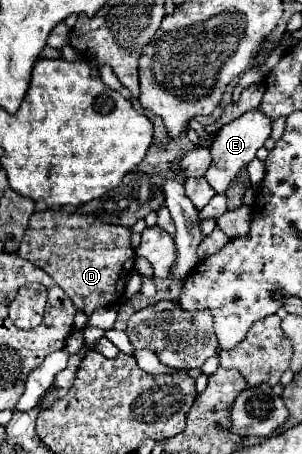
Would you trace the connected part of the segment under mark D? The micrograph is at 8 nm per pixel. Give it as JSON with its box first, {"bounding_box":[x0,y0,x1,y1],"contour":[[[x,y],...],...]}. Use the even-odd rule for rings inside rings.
{"bounding_box":[18,209,134,315],"contour":[[[46,209],[46,211],[36,211],[30,217],[30,225],[24,233],[22,245],[18,255],[34,263],[36,267],[44,269],[52,279],[64,289],[64,293],[72,299],[74,307],[86,315],[92,315],[96,309],[110,307],[118,303],[122,297],[124,285],[128,281],[128,275],[134,269],[134,247],[130,245],[130,229],[118,227],[118,225],[106,225],[100,223],[94,217],[88,215],[78,215],[78,213],[66,213],[66,211],[56,211],[56,209]]]}

